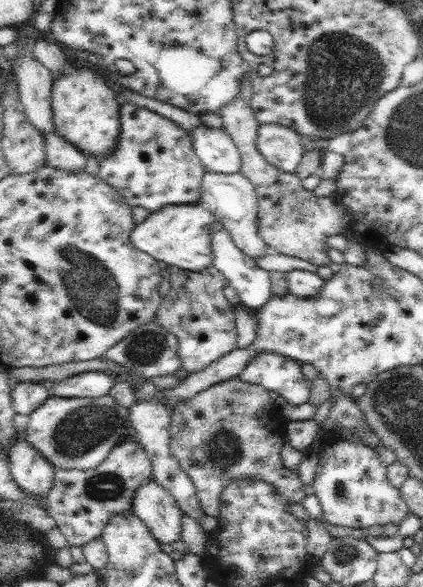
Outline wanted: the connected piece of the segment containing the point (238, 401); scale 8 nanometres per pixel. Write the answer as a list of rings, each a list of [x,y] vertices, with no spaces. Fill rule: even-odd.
[[[242,376],[220,382],[199,396],[180,403],[175,413],[174,427],[171,429],[173,453],[179,458],[184,470],[194,478],[202,506],[210,516],[220,516],[224,491],[232,481],[263,479],[278,486],[289,498],[300,503],[304,501],[304,497],[310,495],[305,488],[304,477],[300,477],[298,471],[292,471],[292,468],[288,468],[284,463],[284,446],[287,443],[289,421],[286,421],[284,415],[280,416],[280,411],[281,408],[272,400],[269,389],[264,385],[242,380]]]

